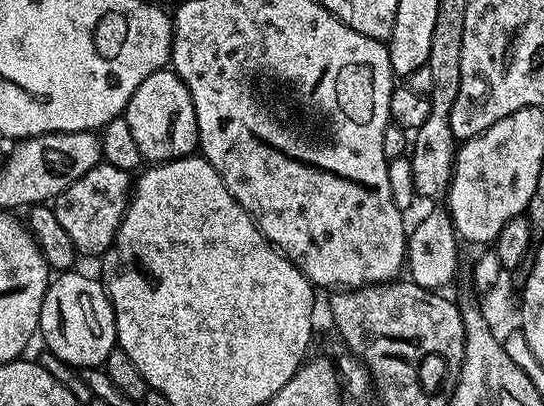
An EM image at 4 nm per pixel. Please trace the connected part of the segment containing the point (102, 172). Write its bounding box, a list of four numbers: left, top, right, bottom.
[52,163,132,258]

